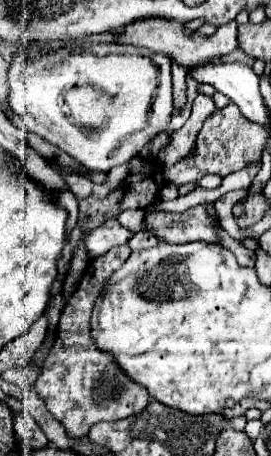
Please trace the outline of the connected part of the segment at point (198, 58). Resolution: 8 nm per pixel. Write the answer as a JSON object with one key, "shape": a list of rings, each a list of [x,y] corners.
{"shape":[[[146,17],[146,19],[138,19],[134,23],[128,23],[118,33],[118,37],[114,41],[116,43],[132,43],[138,47],[146,47],[152,53],[164,53],[168,57],[174,57],[184,69],[192,69],[194,65],[214,61],[216,57],[226,55],[238,47],[236,21],[224,23],[222,27],[218,27],[218,31],[212,37],[206,37],[206,35],[200,35],[196,31],[186,31],[184,23],[178,23],[174,19],[164,19],[164,17]]]}

